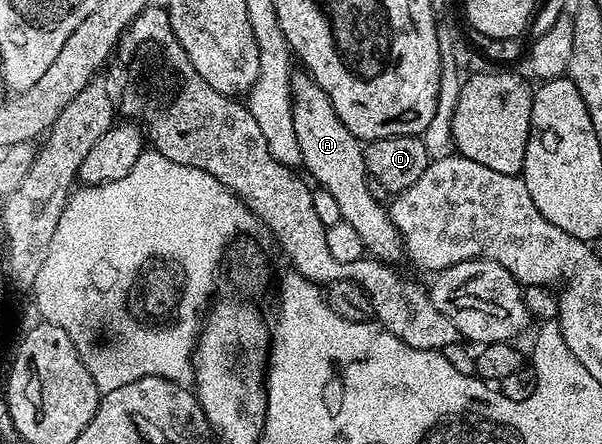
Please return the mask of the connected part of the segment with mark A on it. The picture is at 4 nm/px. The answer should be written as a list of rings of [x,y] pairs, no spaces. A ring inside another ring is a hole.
[[[303,69],[297,70],[292,76],[292,108],[294,134],[298,136],[302,167],[320,182],[317,184],[330,193],[330,197],[334,197],[342,212],[343,222],[350,224],[358,232],[358,237],[362,237],[365,252],[383,263],[399,264],[399,259],[405,258],[404,242],[389,208],[370,193],[364,143],[354,133],[350,133],[346,125],[342,125],[342,117],[338,117],[338,113],[334,113],[334,105],[330,105],[330,97],[322,93],[320,86]]]

